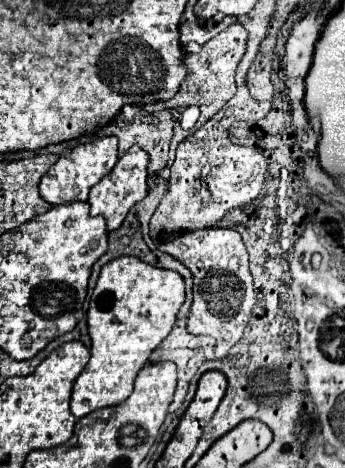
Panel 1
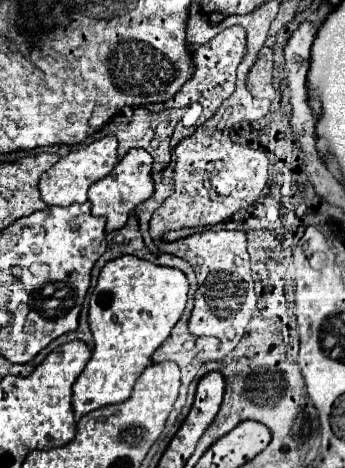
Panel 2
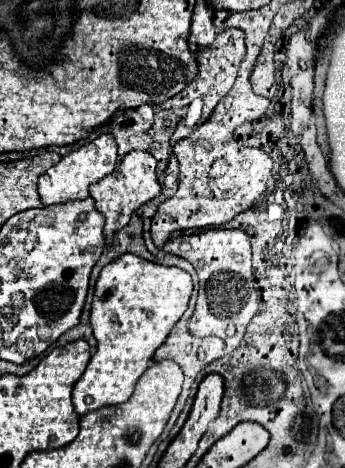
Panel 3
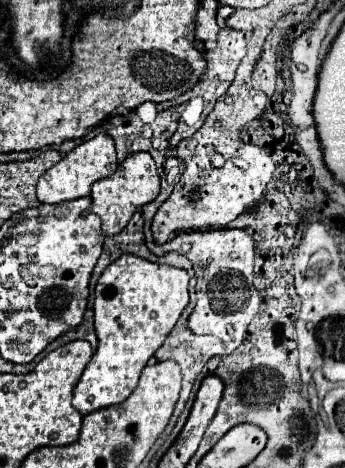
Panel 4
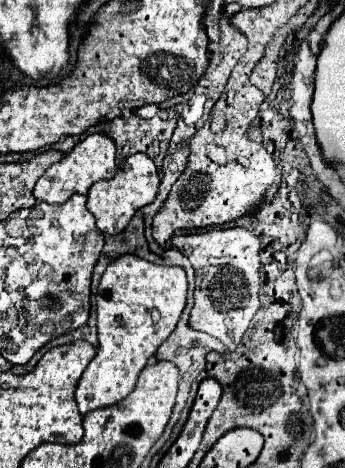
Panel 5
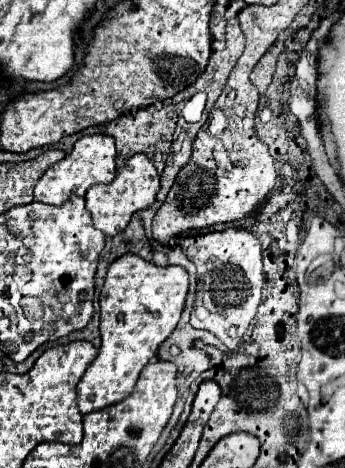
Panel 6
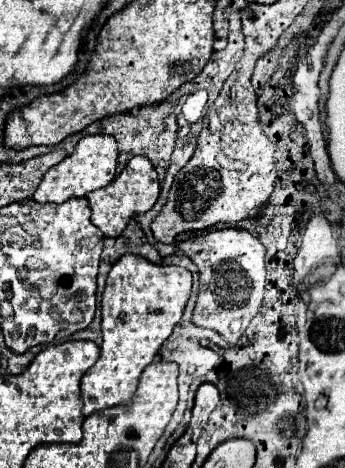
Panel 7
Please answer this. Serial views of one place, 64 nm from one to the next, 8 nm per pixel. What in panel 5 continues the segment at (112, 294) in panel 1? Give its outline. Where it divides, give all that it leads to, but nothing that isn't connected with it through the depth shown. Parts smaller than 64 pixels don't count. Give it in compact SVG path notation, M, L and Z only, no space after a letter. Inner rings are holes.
M124 254L102 274L96 294L98 350L84 370L74 400L82 416L90 410L124 400L136 386L140 370L158 346L172 334L186 306L186 272L180 266L158 266L134 254Z

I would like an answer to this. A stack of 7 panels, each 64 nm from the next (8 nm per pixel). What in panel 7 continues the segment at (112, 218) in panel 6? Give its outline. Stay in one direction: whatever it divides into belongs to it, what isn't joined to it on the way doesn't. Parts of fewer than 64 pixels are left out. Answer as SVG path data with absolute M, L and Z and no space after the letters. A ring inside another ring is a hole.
M134 156L126 164L126 168L108 186L88 192L86 198L88 198L88 206L92 210L92 224L96 228L100 228L104 236L116 238L122 234L122 230L126 228L126 224L130 222L130 218L134 214L148 212L156 204L158 194L160 194L160 180L158 180L154 166L150 164L150 160L146 156Z

